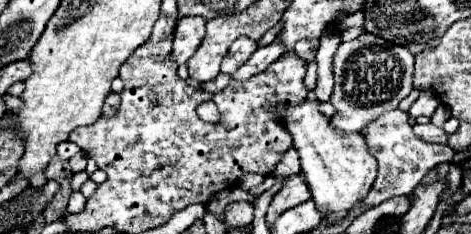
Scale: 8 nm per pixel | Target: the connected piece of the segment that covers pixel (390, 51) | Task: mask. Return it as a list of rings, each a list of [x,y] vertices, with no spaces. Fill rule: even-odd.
[[[363,32],[353,42],[341,42],[333,58],[335,86],[329,102],[337,112],[331,116],[331,128],[341,132],[359,132],[383,112],[395,110],[413,88],[413,64],[415,58],[407,48],[369,32]]]

